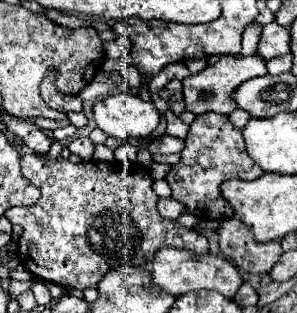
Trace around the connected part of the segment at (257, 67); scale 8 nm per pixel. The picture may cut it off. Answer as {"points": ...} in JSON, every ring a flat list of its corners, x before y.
{"points":[[257,54,253,56,221,56,215,64,209,64,203,72,193,74,183,80,183,96,185,96,185,106,193,114,203,114,203,112,217,112,217,114,231,114,237,104,233,104,231,94,239,84,243,84,249,78,263,76,267,74,265,60,261,60]]}

